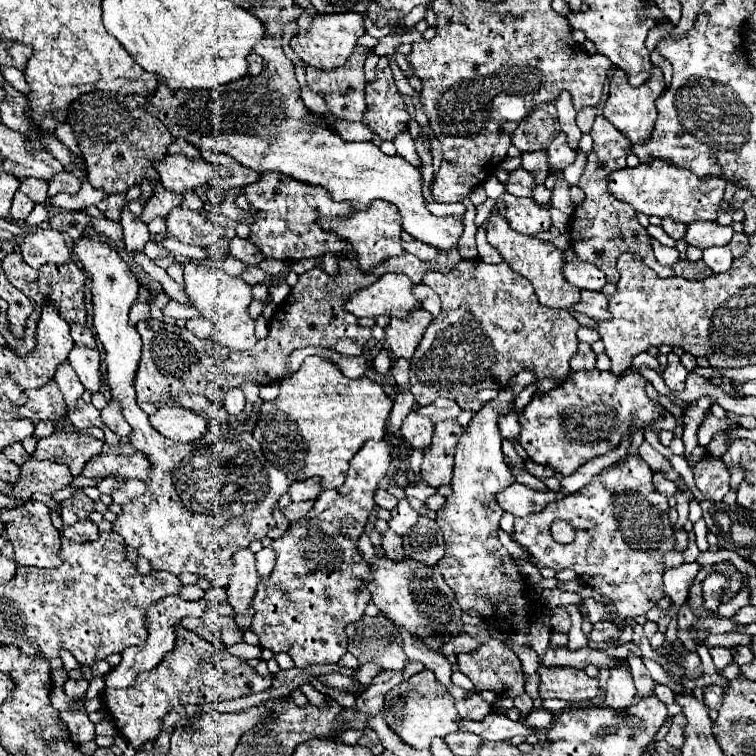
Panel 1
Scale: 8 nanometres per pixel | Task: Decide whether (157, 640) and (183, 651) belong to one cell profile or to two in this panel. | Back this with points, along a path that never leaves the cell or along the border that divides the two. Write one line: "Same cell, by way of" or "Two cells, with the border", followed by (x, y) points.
Two cells, with the border (139, 675), (140, 672), (155, 668), (155, 665), (158, 665), (162, 658), (170, 650), (174, 649), (176, 641), (175, 625), (180, 623)

